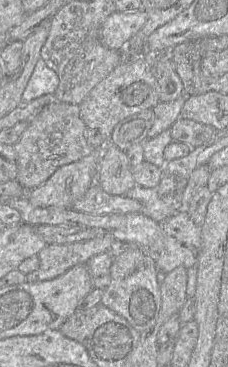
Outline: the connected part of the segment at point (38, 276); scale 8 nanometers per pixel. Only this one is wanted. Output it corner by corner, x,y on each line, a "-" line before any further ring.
110,235
69,244
47,244
38,253
39,268
26,274
27,282
52,280
73,266
86,264
92,257
104,252
112,252
117,241

